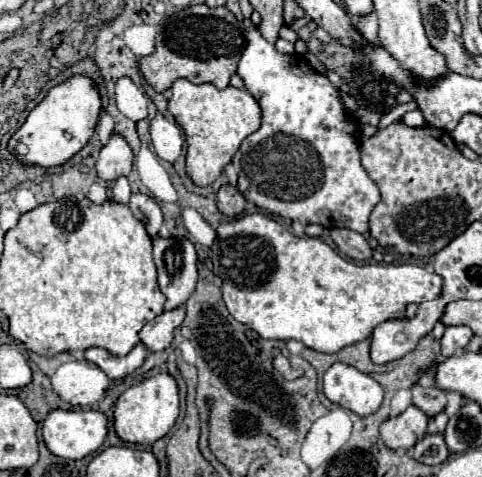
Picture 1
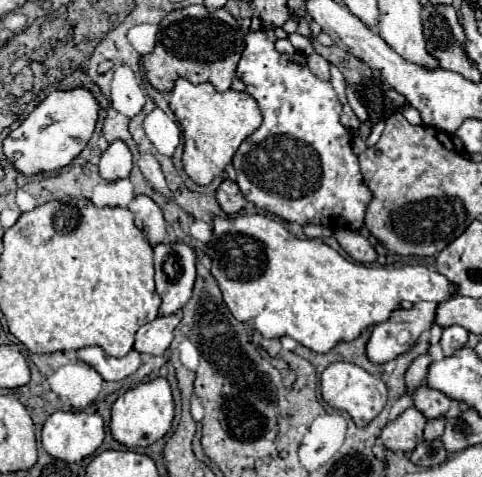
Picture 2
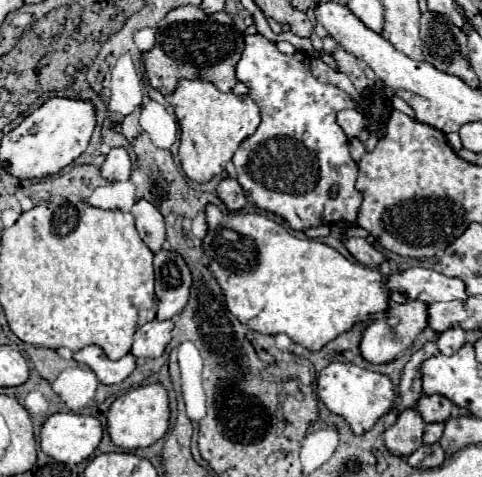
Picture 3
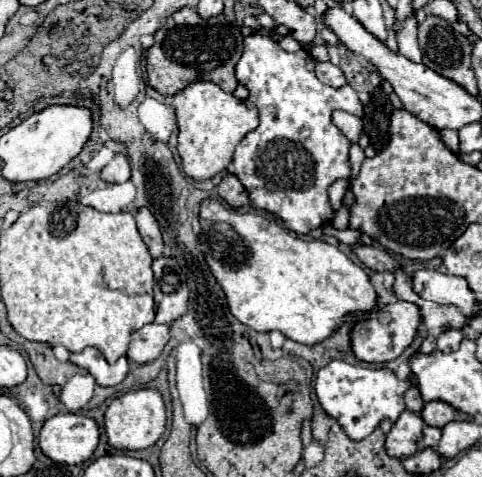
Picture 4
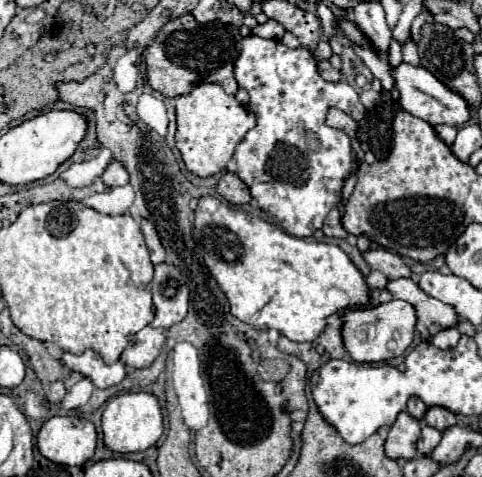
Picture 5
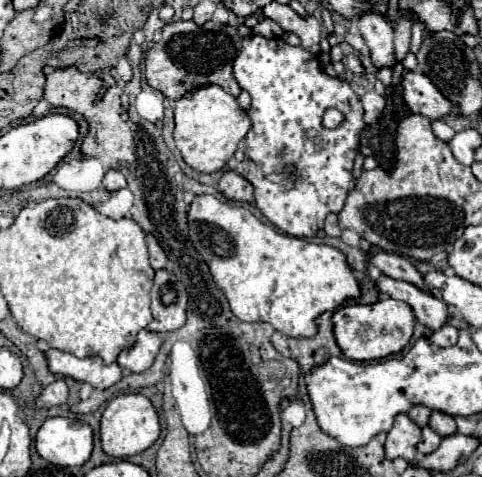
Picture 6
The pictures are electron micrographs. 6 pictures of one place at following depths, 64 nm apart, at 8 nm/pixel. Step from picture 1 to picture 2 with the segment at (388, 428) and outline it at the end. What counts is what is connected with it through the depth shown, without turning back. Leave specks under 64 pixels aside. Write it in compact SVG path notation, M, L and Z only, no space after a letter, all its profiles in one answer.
M414 406L400 414L394 422L386 424L382 430L382 442L388 450L394 452L412 452L422 442L426 418Z

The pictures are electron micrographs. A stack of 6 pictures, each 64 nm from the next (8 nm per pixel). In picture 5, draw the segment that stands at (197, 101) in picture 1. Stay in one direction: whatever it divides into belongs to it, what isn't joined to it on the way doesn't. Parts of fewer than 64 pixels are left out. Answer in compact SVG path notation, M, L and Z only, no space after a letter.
M198 84L192 88L190 94L174 98L174 104L176 124L178 124L176 148L182 152L186 168L190 172L194 172L196 176L212 176L216 172L222 172L226 168L228 160L232 158L238 142L246 136L246 132L250 128L256 126L256 116L246 106L242 106L234 96L226 94L218 84Z

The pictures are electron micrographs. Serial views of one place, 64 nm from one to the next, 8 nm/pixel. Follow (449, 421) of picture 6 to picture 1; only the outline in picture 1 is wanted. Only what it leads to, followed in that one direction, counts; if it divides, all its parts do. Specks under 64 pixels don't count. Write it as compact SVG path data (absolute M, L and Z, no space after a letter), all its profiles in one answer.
M414 384L412 394L414 394L414 406L418 406L426 416L436 416L446 408L446 394L436 386L424 388L420 384Z

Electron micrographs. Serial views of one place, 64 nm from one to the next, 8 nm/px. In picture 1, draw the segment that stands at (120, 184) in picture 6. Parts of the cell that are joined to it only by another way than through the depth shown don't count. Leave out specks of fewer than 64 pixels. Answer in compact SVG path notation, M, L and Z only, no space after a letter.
M112 134L108 144L100 150L98 162L96 162L96 172L102 180L114 182L120 176L128 176L132 168L132 150L128 142L120 134Z

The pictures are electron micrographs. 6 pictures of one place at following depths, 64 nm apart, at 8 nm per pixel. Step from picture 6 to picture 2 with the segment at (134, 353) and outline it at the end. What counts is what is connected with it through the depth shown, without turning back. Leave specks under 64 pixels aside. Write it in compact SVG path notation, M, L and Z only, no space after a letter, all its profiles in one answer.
M172 314L172 316L158 316L156 320L144 324L136 332L134 350L140 354L152 354L152 356L164 354L172 342L172 332L178 326L178 322L180 322L178 314Z

